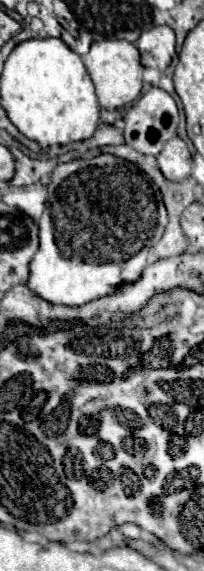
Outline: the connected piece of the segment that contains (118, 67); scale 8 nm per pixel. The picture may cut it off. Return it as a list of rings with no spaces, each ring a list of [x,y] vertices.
[[[118,38],[92,42],[90,52],[84,58],[84,64],[86,64],[86,70],[88,70],[94,86],[96,86],[96,96],[98,96],[98,102],[102,108],[116,110],[124,104],[134,102],[140,96],[144,66],[140,64],[138,48],[132,42],[118,40]]]

